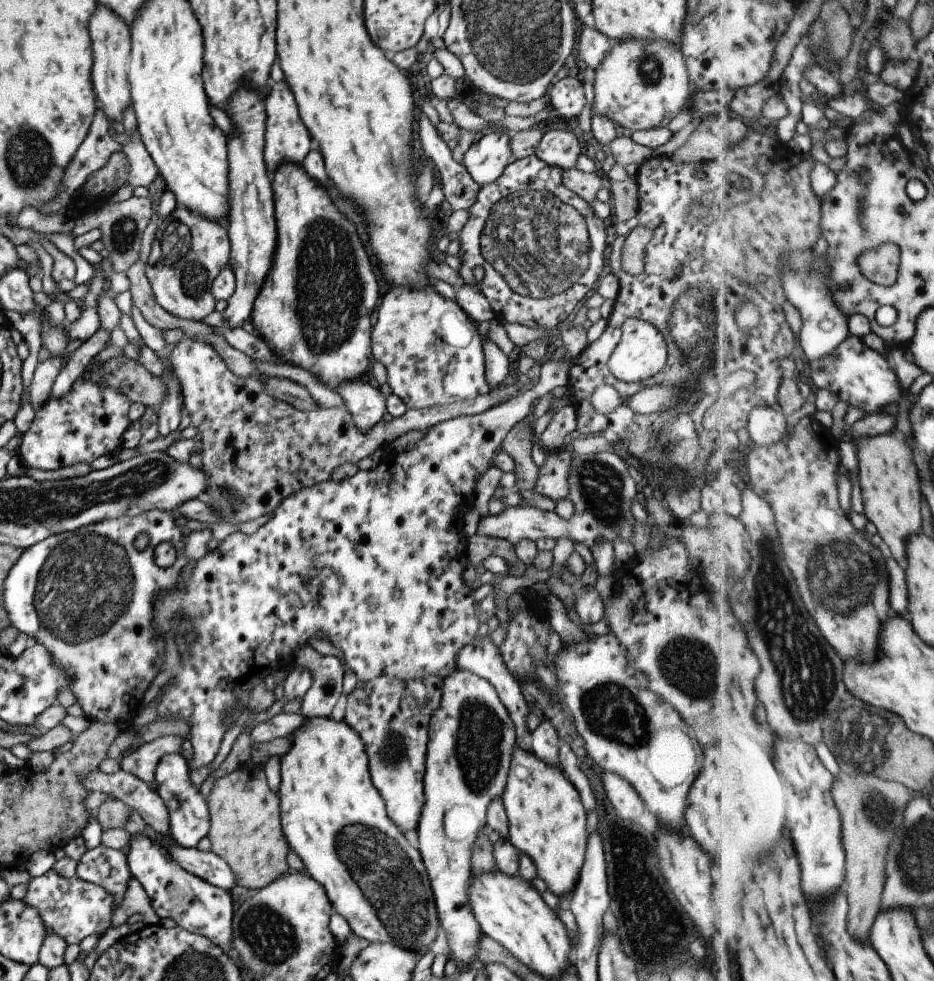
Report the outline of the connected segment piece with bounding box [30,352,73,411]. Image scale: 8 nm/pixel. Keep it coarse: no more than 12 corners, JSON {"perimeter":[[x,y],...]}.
{"perimeter":[[73,352],[37,364],[30,404],[37,411],[51,396],[61,366]]}

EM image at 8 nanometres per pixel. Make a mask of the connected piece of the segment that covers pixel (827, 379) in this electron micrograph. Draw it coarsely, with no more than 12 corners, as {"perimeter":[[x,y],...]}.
{"perimeter":[[851,334],[811,361],[819,388],[866,413],[902,400],[884,354]]}

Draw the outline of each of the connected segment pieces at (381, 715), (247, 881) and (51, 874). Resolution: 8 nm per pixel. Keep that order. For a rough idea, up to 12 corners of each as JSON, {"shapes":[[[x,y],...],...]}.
{"shapes":[[[440,674],[358,681],[343,720],[403,833],[416,829]],[[254,760],[207,778],[210,850],[235,886],[288,873],[279,792]],[[54,868],[24,902],[65,944],[111,926],[114,898]]]}

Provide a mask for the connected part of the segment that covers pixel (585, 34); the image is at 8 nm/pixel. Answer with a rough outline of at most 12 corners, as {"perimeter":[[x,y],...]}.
{"perimeter":[[595,27],[577,37],[580,66],[596,70],[611,41]]}

